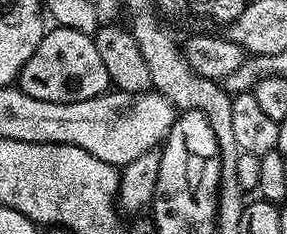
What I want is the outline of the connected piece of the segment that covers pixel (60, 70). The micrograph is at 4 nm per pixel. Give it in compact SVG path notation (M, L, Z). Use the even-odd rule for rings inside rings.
M54 27L50 33L43 32L42 42L32 59L22 69L22 76L18 78L17 88L23 89L32 99L48 99L48 103L76 103L80 99L92 99L107 92L111 88L108 67L104 67L103 50L94 42L93 36L80 30Z

